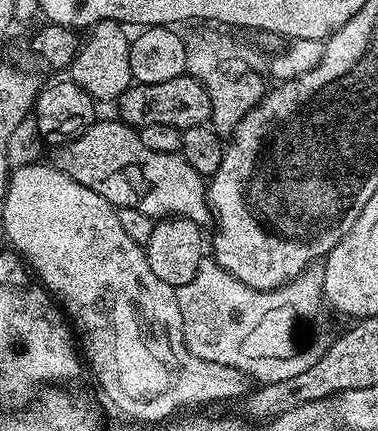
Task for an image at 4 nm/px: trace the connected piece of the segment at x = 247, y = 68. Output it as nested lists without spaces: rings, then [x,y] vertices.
[[[202,28],[185,35],[186,39],[186,74],[198,79],[199,84],[208,92],[208,100],[212,104],[209,125],[219,135],[233,135],[234,130],[244,116],[268,93],[268,86],[262,83],[261,74],[264,66],[258,63],[259,51],[253,45],[245,46],[237,42],[225,29]]]

